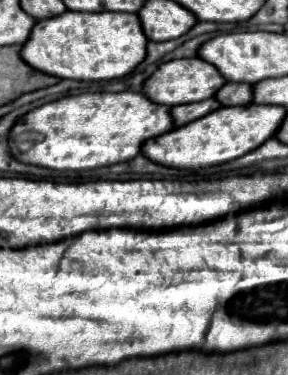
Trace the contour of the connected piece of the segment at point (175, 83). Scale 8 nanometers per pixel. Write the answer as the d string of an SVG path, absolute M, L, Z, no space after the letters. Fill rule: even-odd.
M180 58L180 60L170 60L164 62L156 68L156 72L144 82L142 86L142 94L156 102L156 104L164 104L164 106L178 106L178 104L188 104L188 102L200 102L200 100L208 100L216 94L216 90L224 84L226 80L220 76L220 72L204 62L202 58Z

